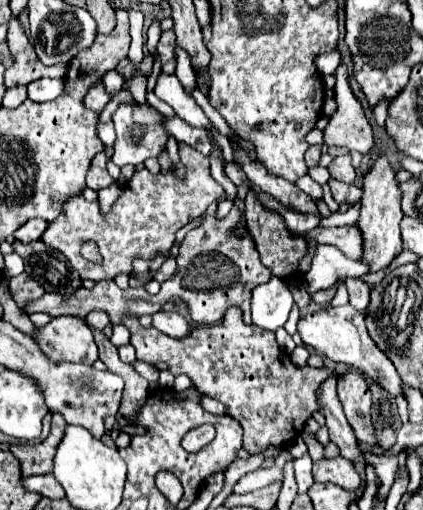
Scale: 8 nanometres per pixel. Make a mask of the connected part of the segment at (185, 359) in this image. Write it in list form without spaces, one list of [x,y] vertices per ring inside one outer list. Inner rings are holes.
[[[231,308],[221,324],[193,328],[183,340],[169,338],[155,328],[145,330],[137,316],[125,316],[123,326],[131,334],[129,342],[137,350],[137,360],[147,364],[165,362],[173,376],[189,376],[201,394],[225,404],[225,414],[235,418],[243,428],[243,448],[249,454],[291,444],[311,414],[319,410],[319,384],[327,376],[337,376],[331,368],[299,368],[291,364],[289,356],[279,350],[275,334],[259,326],[247,326],[239,308]]]

